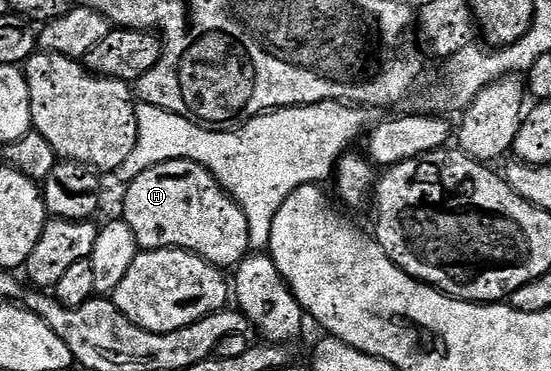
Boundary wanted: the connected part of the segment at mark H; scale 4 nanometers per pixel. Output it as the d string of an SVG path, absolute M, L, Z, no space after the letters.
M185 159L166 161L134 177L134 181L123 190L122 218L126 225L130 225L130 229L134 229L136 245L140 251L178 247L182 251L193 251L194 254L201 255L208 263L221 269L235 268L249 254L250 229L246 225L246 213L242 213L240 206L202 165Z

